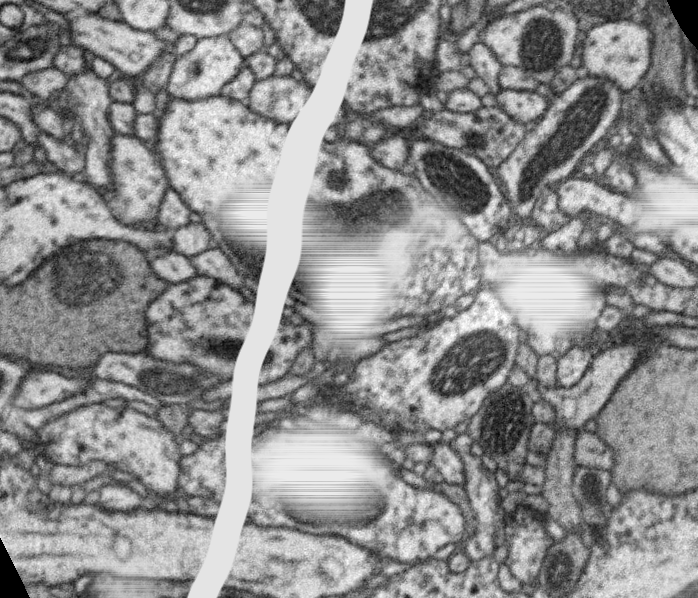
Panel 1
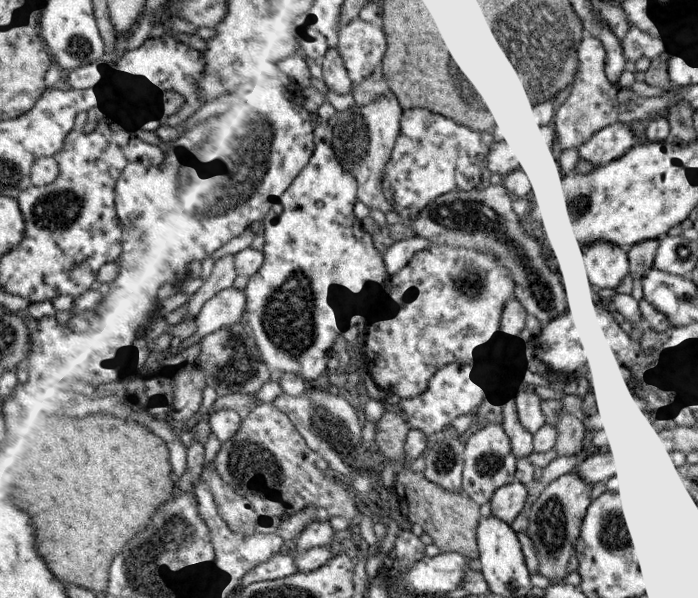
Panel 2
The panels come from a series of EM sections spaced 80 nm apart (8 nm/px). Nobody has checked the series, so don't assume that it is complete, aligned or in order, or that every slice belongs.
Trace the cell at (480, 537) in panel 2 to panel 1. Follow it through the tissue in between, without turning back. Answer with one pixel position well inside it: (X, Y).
(619, 51)

